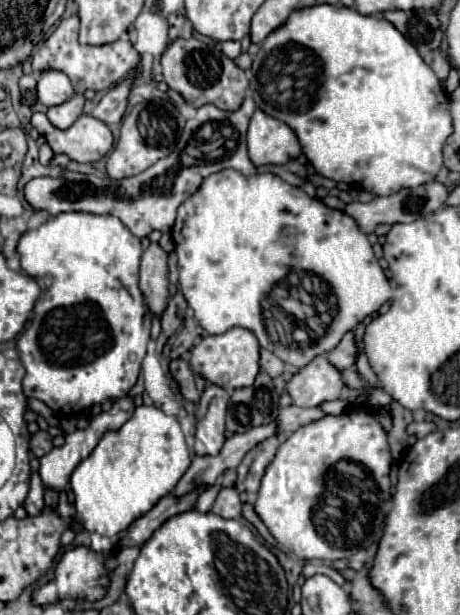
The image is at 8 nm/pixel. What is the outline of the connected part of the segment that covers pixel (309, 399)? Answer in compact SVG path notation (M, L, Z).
M324 354L296 372L286 384L286 390L296 406L320 406L322 402L338 400L342 388L344 382L340 372L330 366Z

